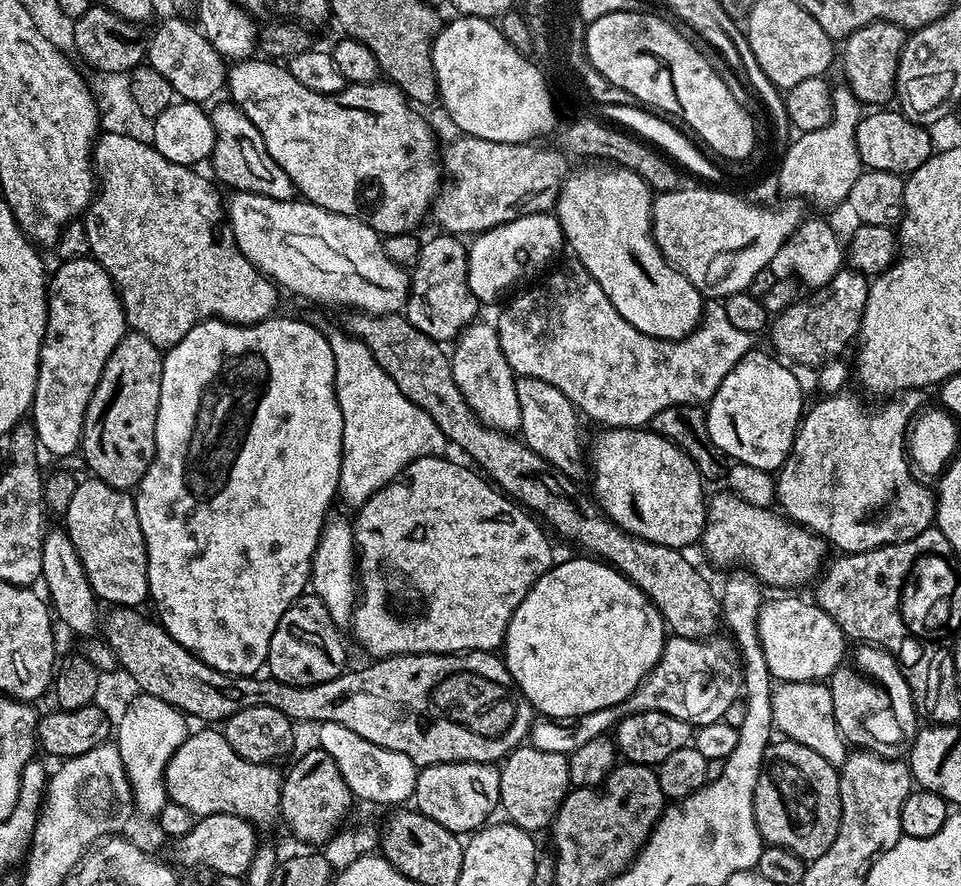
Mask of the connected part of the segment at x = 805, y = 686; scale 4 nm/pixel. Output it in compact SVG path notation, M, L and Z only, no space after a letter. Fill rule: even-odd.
M810 682L777 683L772 690L772 722L777 733L800 745L808 746L816 754L821 754L831 765L839 768L844 764L848 748L838 730L834 718L832 690L827 683Z

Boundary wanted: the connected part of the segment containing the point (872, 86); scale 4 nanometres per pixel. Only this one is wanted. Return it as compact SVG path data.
M876 20L854 31L842 40L844 53L839 53L838 64L844 67L843 83L860 99L864 106L884 106L893 99L896 91L896 70L904 49L906 32L885 20Z

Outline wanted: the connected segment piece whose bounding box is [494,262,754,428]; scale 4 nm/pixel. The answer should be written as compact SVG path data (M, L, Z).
M568 262L559 268L549 271L539 282L525 287L528 289L521 296L513 295L503 305L504 313L494 320L494 327L502 354L506 354L506 362L517 377L529 376L550 382L550 386L558 386L558 390L562 390L562 394L566 394L566 398L570 398L570 402L587 419L589 416L604 424L600 426L644 428L651 425L654 414L658 414L658 410L666 410L666 406L707 405L718 386L722 386L726 374L734 370L746 353L753 351L753 333L737 330L728 323L728 316L722 310L705 311L697 328L681 340L659 340L642 334L616 316L612 306L609 307L604 296L600 296L600 289L580 267Z

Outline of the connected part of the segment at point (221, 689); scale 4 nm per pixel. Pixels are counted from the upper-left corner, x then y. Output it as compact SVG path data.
M116 606L111 611L102 624L103 639L117 655L119 667L129 672L141 693L160 698L189 717L204 720L200 722L223 722L238 710L262 704L262 692L260 696L248 694L248 684L256 681L255 675L229 674L206 666L193 652L172 639L160 623L144 620L140 610Z

